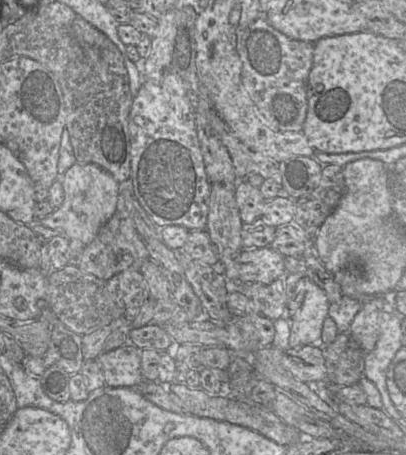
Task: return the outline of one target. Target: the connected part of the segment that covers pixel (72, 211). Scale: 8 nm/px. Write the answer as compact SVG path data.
M94 164L72 165L62 176L59 175L64 191L64 201L58 209L37 220L50 229L60 229L68 239L80 240L84 245L90 244L100 228L113 216L119 197L119 183L105 170Z

